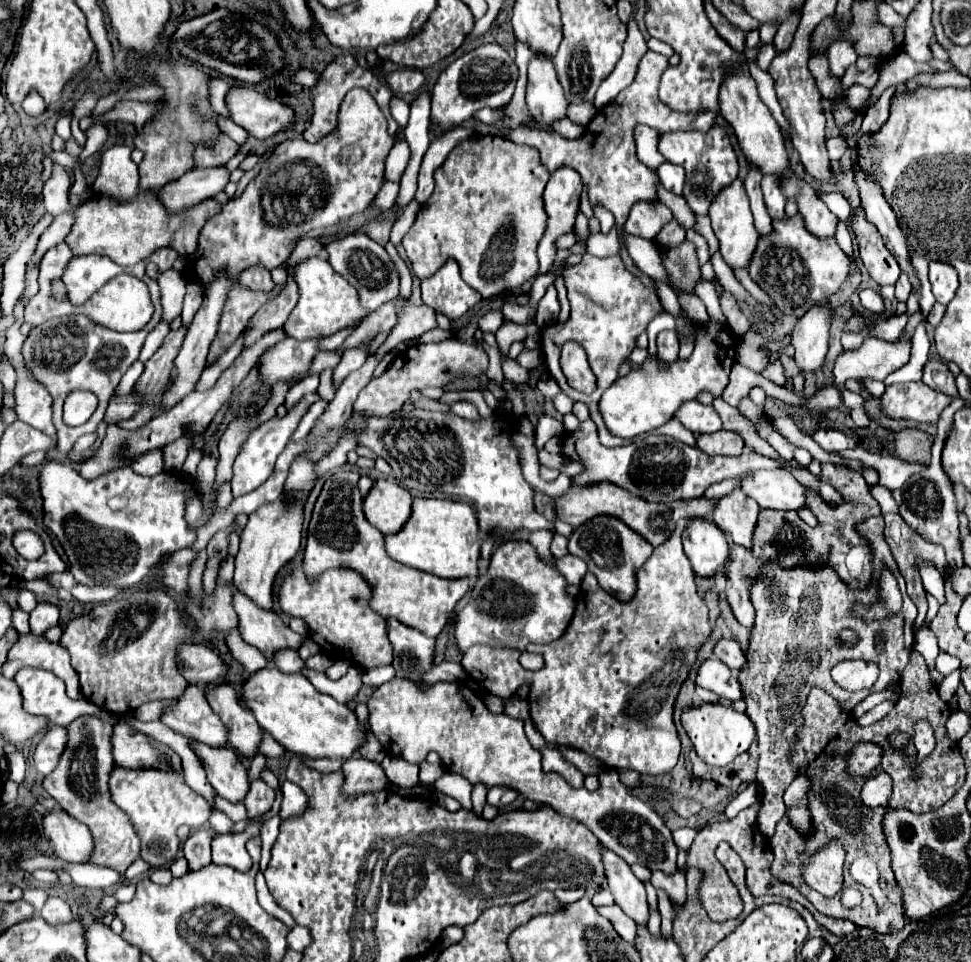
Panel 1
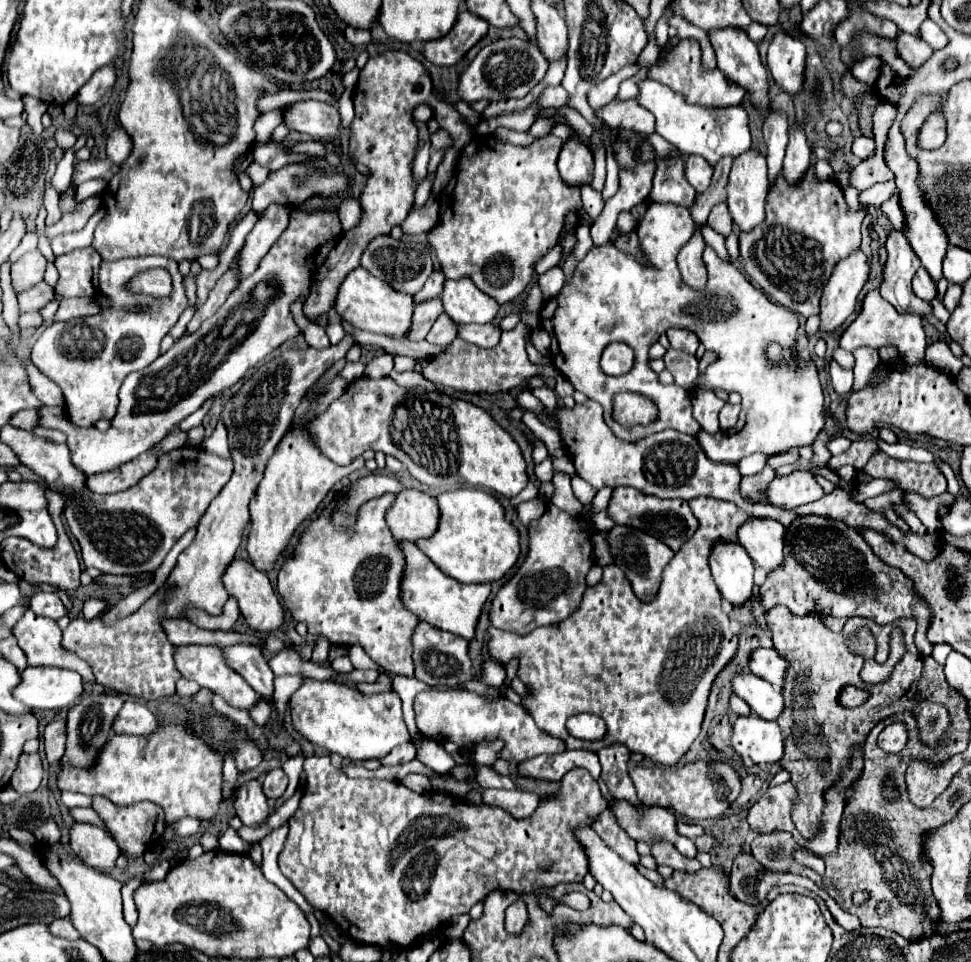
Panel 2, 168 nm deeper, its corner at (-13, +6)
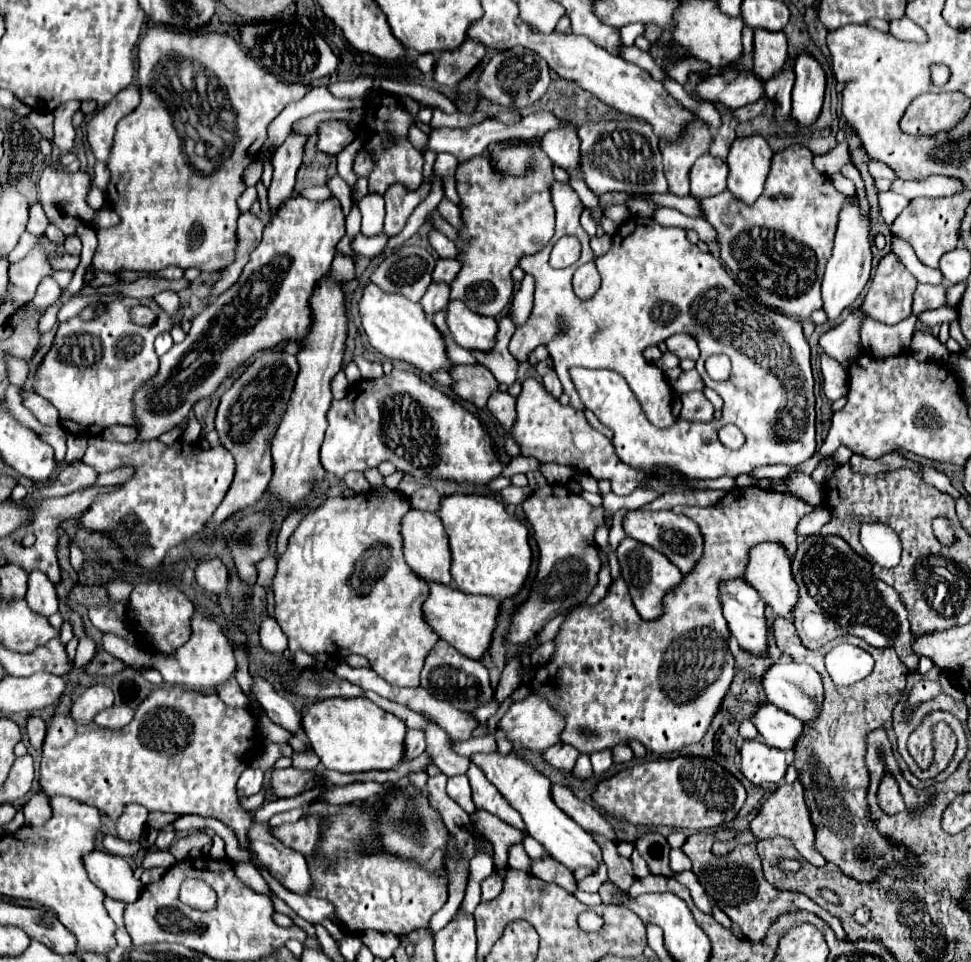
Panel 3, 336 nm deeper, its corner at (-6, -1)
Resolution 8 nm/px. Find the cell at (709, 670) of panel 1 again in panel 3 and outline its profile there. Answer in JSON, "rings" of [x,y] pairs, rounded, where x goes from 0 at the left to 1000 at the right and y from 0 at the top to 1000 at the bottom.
{"rings":[[[783,731],[774,741],[774,752],[779,754],[781,762],[787,766],[787,772],[807,781],[816,781],[826,760],[824,747],[816,747],[816,743],[803,739],[795,731]]]}

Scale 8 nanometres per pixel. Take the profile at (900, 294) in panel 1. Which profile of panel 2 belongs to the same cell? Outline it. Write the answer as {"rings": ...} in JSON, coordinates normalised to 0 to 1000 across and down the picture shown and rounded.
{"rings":[[[946,279],[946,283],[942,285],[940,291],[940,304],[951,310],[951,312],[961,312],[965,310],[965,297],[961,293],[961,289],[957,287],[957,283],[953,279]]]}

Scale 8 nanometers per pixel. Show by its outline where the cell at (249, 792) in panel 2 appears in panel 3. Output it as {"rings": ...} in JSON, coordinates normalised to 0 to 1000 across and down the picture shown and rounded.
{"rings":[[[260,853],[255,862],[255,878],[264,887],[266,895],[270,895],[278,910],[286,914],[295,924],[315,930],[321,922],[321,914],[317,907],[317,899],[313,889],[292,880],[282,868],[278,856]]]}

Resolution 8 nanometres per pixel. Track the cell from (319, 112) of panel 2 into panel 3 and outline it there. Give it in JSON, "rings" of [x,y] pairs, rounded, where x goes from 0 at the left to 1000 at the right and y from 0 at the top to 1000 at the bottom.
{"rings":[[[334,126],[325,132],[327,155],[338,161],[348,161],[356,151],[365,147],[363,136],[352,126]]]}

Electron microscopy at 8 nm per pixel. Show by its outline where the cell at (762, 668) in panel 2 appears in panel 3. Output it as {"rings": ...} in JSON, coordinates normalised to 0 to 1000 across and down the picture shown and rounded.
{"rings":[[[797,689],[795,693],[789,695],[789,700],[785,702],[785,714],[789,718],[789,725],[795,733],[816,741],[818,745],[822,745],[826,752],[838,747],[844,739],[847,733],[847,708],[844,702],[840,700],[838,693],[828,691],[828,689]]]}

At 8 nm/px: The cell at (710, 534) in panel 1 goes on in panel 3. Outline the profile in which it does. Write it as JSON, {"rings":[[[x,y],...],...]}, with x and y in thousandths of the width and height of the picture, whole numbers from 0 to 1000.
{"rings":[[[750,602],[742,606],[742,625],[744,625],[744,635],[750,646],[752,658],[760,664],[762,673],[777,679],[785,681],[789,679],[789,641],[787,641],[787,625],[783,623],[781,614],[768,606],[766,602]]]}

